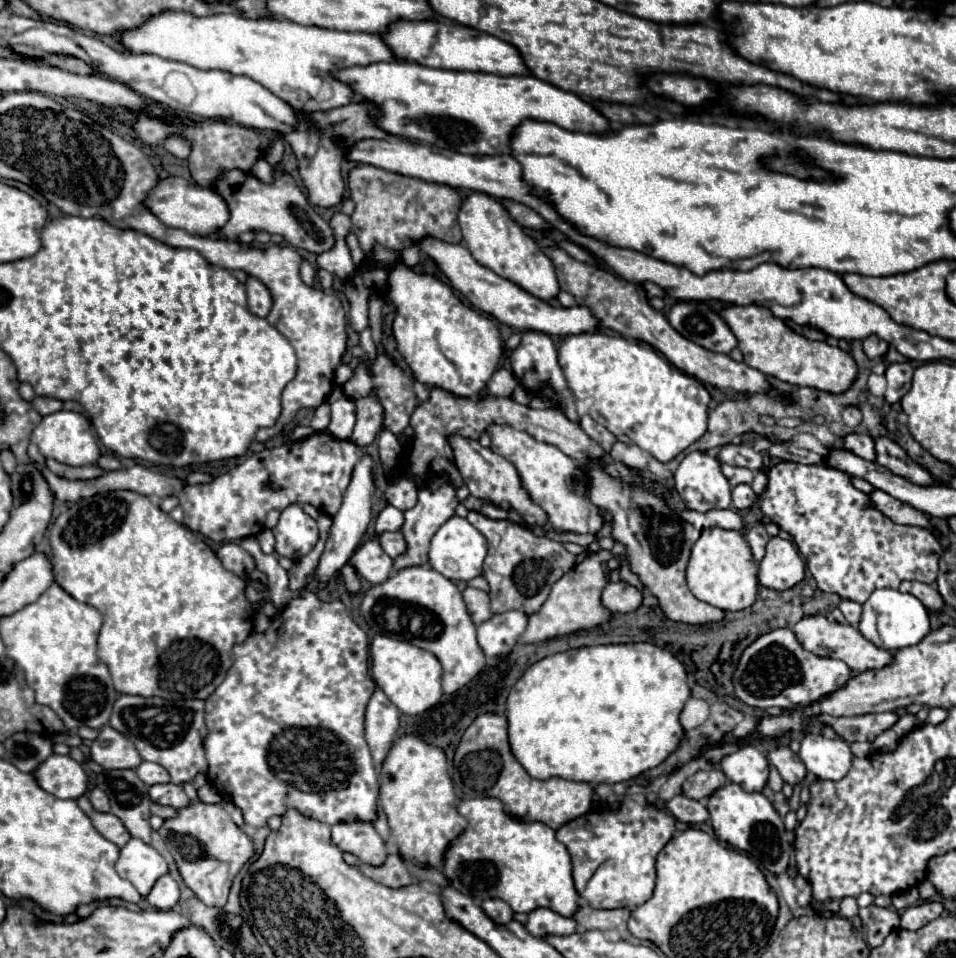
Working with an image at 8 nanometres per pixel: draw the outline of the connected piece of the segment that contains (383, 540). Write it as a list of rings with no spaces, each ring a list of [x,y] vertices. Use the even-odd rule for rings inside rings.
[[[381,532],[381,534],[375,534],[375,538],[391,558],[405,552],[405,540],[401,532]]]

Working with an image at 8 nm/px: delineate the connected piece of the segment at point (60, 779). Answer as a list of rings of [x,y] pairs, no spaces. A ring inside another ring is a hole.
[[[49,756],[37,770],[35,778],[43,790],[57,798],[79,798],[87,792],[87,774],[71,756]]]

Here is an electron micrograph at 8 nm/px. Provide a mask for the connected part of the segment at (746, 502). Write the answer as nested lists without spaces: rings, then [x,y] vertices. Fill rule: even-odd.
[[[739,484],[733,488],[733,506],[737,510],[747,510],[755,500],[757,500],[757,496],[749,484]]]

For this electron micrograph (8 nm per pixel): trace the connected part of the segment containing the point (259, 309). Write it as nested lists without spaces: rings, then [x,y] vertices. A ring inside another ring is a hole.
[[[247,276],[247,282],[245,282],[245,290],[247,290],[247,306],[249,310],[255,314],[255,316],[261,316],[265,318],[271,310],[271,294],[269,290],[265,288],[265,284],[261,284],[257,278],[253,276]]]

